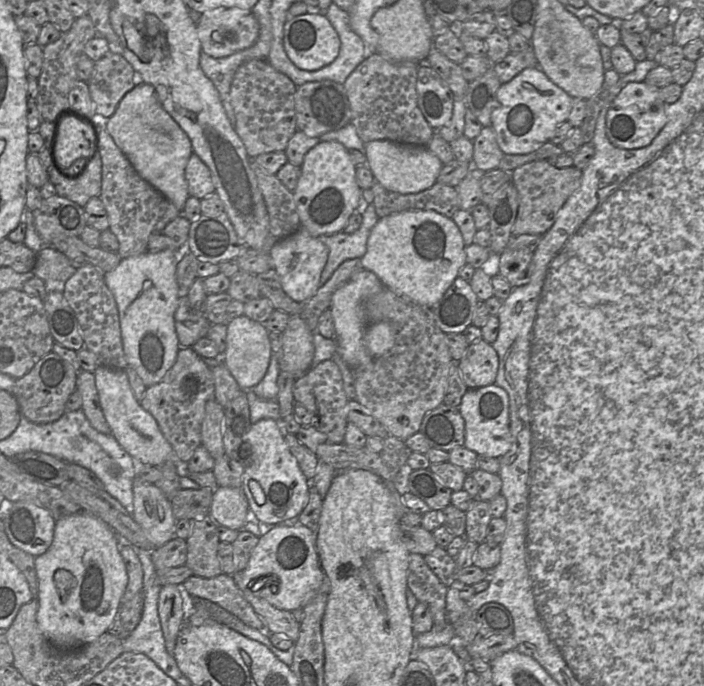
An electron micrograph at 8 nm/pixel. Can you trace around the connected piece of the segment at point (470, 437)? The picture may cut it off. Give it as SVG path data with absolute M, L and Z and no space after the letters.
M496 384L468 389L458 407L465 422L464 447L478 456L501 458L511 447L509 397Z

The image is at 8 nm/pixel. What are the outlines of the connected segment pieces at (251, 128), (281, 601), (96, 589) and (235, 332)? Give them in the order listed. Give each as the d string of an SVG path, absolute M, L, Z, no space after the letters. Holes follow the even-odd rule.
M249 60L237 69L230 90L236 118L234 130L250 158L285 151L289 140L297 131L296 89L297 86L288 76L275 70L266 60Z
M290 519L274 526L269 532L262 535L258 544L253 548L247 566L241 571L241 579L249 586L251 580L272 577L277 580L276 585L265 586L254 591L255 596L265 599L269 604L280 610L293 611L304 608L308 602L316 596L324 578L324 572L320 566L320 560L316 551L316 536L306 526L298 522L298 519Z
M85 511L56 521L50 548L35 557L38 580L37 624L48 641L60 650L75 650L106 632L118 613L128 584L128 574L115 531L102 519ZM66 570L75 578L75 586L62 602L55 573Z
M245 315L232 319L227 325L226 350L220 355L242 390L256 386L267 372L272 356L268 334L263 324Z

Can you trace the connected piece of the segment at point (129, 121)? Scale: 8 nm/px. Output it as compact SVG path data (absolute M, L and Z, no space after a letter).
M148 83L136 85L121 99L114 114L100 122L104 123L107 132L138 175L182 212L190 197L185 168L193 148L187 134L161 105L154 86Z

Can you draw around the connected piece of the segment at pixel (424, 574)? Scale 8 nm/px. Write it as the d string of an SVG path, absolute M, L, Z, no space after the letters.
M409 554L407 588L411 590L418 602L428 605L433 625L447 624L446 594L448 587L432 572L424 556L420 554Z

